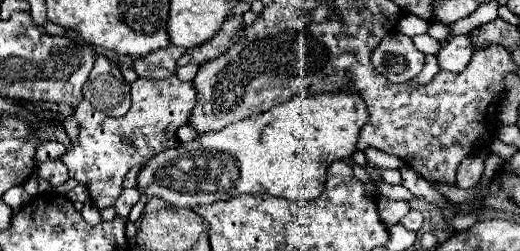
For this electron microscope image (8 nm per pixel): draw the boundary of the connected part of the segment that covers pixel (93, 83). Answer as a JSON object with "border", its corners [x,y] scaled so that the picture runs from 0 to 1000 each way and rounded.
{"border":[[[190,215],[187,247],[160,335],[160,382],[179,430],[210,462],[240,462],[252,422],[252,335],[237,311],[225,263],[213,263],[206,223]]]}

